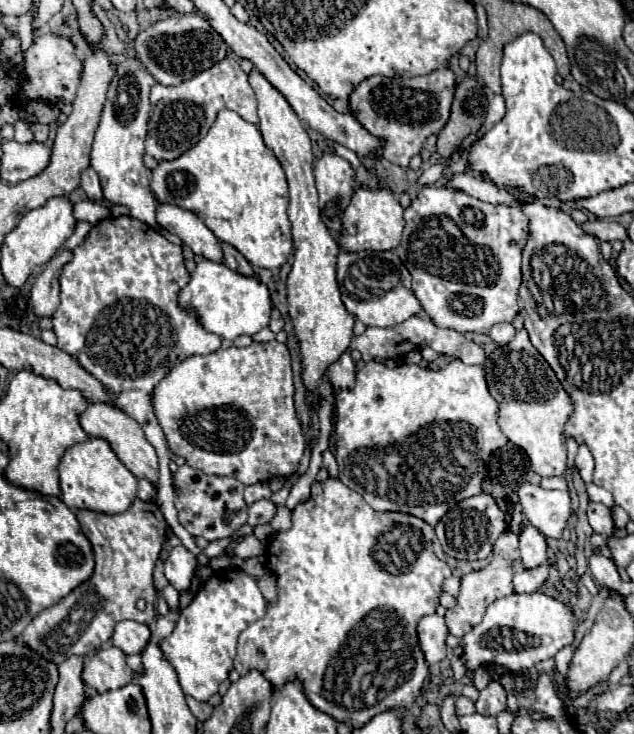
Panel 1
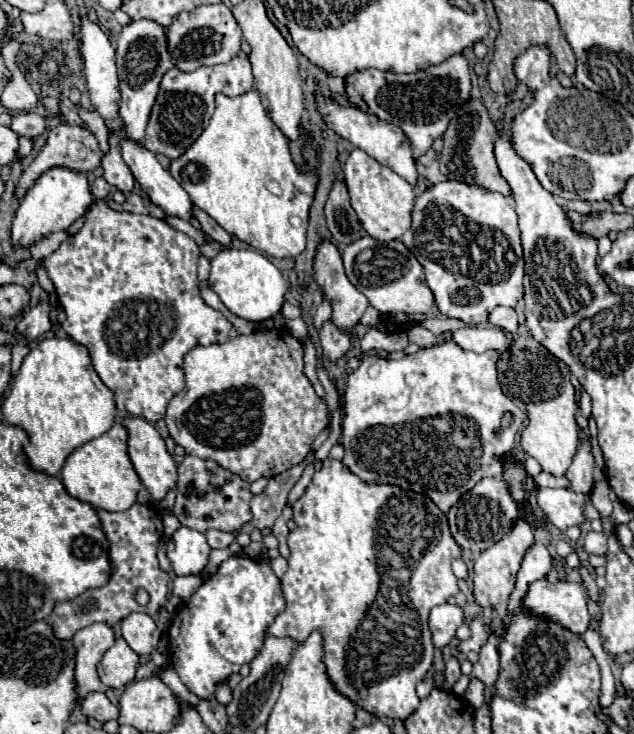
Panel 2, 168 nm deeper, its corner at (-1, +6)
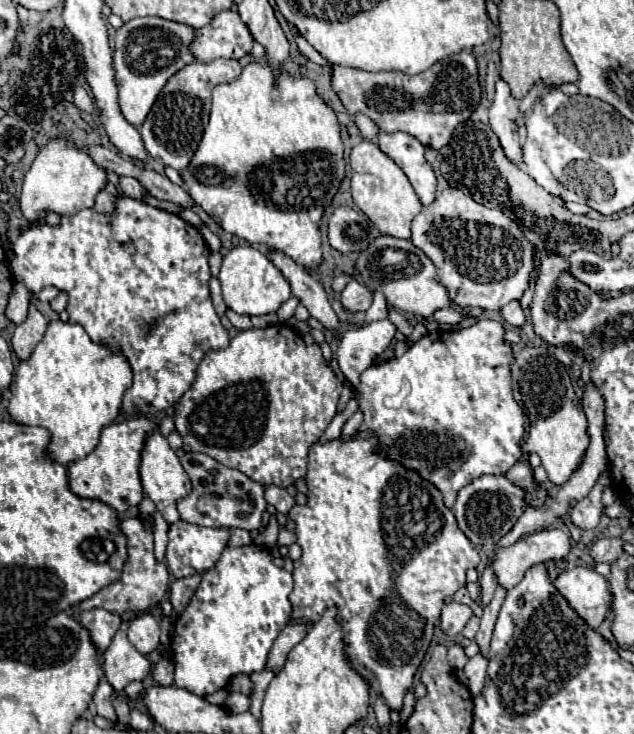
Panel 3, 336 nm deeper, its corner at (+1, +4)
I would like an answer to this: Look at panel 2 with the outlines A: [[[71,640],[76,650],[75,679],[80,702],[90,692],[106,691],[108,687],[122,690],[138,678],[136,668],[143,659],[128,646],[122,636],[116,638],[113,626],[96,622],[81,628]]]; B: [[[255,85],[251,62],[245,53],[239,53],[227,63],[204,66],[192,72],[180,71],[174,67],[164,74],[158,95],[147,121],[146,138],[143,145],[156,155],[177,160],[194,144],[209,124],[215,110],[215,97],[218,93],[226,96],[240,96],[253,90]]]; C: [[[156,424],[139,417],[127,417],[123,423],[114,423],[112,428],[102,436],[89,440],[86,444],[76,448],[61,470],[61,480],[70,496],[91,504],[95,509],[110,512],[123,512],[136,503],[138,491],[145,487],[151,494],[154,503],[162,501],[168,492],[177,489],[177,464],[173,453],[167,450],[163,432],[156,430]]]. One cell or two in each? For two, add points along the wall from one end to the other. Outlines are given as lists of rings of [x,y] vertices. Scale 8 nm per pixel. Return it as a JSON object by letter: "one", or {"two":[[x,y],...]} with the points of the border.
{"A":{"two":[[116,638],[103,654],[96,667],[99,679],[107,687]]},"B":"one","C":{"two":[[123,423],[122,425],[127,431],[127,454],[143,486]]}}

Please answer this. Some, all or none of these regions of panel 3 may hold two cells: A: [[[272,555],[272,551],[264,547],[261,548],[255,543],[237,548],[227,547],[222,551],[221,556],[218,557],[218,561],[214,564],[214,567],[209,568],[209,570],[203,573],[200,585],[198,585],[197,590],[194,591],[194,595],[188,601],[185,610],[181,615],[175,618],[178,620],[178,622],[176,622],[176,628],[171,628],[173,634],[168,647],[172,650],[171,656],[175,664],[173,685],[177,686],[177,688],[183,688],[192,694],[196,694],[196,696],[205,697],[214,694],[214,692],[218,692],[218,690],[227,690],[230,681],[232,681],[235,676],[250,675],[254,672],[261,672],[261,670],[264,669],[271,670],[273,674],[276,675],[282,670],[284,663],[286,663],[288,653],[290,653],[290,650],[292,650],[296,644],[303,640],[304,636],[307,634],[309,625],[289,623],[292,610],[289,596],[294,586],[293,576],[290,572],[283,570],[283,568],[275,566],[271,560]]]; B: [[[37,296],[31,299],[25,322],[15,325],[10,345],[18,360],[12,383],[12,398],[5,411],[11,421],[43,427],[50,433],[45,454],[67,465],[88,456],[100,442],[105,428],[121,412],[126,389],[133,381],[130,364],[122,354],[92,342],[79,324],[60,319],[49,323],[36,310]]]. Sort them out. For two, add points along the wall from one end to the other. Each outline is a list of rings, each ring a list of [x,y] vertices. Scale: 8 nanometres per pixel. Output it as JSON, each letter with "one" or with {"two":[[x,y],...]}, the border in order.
{"A":{"two":[[288,622],[273,640],[266,657],[265,668]]},"B":{"two":[[49,323],[43,336],[29,355],[25,359],[18,361]]}}

